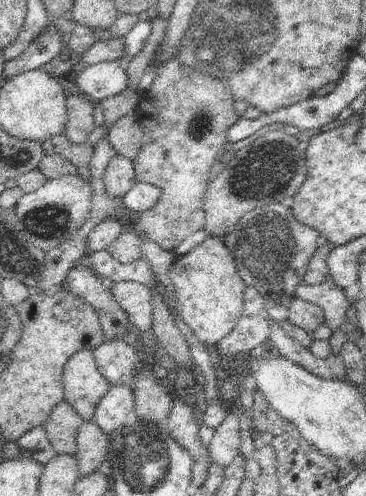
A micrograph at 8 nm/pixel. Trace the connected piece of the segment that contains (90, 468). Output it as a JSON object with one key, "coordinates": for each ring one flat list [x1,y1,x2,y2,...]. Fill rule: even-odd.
{"coordinates":[[94,420,83,422,77,432,77,459,80,478,91,475,106,460,109,436]]}

